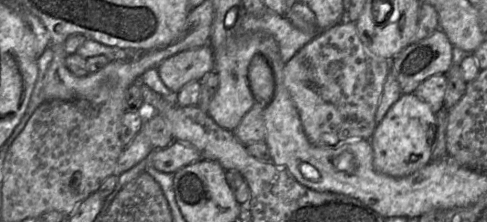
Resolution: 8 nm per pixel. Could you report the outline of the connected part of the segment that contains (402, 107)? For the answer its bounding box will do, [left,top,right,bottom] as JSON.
[369,93,436,178]

